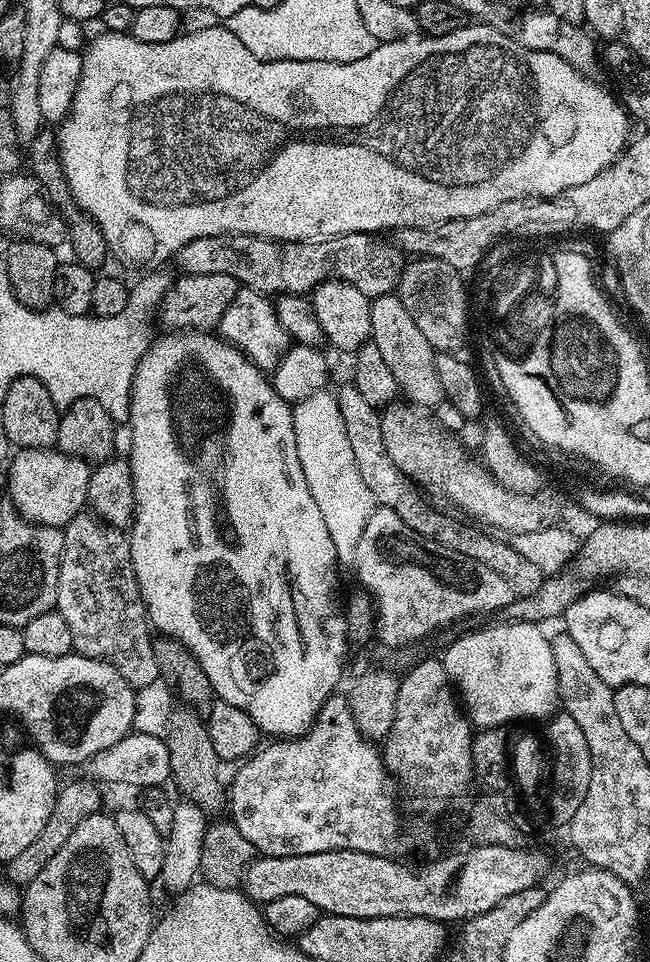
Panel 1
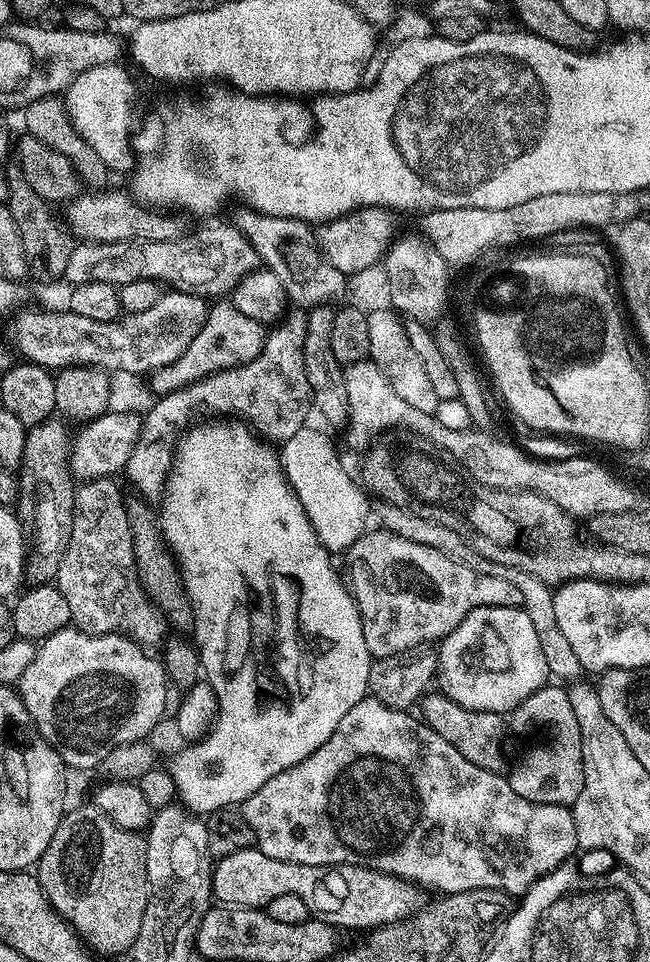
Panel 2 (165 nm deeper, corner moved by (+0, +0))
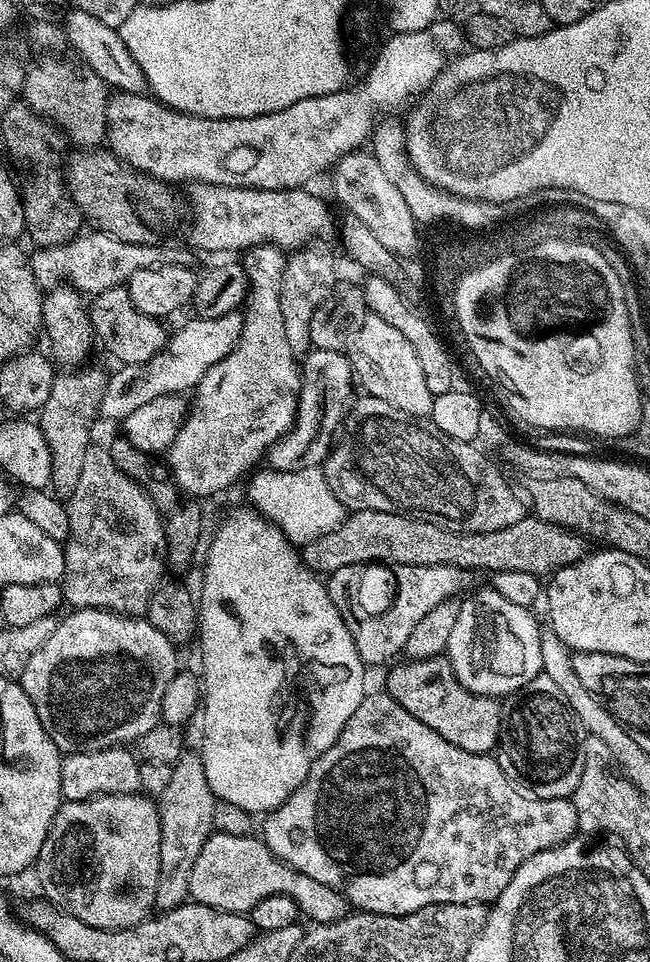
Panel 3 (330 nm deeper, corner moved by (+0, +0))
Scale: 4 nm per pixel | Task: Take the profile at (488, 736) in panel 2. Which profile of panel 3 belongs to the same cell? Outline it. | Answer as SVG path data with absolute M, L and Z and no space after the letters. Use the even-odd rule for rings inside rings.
M447 655L431 656L425 660L409 659L408 664L396 662L387 669L388 685L386 691L418 722L426 722L434 734L442 734L450 746L466 750L470 754L488 754L500 742L500 717L502 704L495 696L474 694L458 682ZM393 667L393 668L392 668ZM392 668L392 669L391 669ZM501 704L501 708L500 708Z

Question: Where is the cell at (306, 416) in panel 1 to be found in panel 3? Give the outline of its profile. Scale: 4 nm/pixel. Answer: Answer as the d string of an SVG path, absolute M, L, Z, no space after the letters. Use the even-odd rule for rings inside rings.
M319 467L303 468L297 472L267 471L257 471L251 477L255 511L264 519L272 521L293 544L309 544L314 538L322 538L322 534L330 534L330 530L334 530L344 521L344 504L334 494L334 490L330 490Z

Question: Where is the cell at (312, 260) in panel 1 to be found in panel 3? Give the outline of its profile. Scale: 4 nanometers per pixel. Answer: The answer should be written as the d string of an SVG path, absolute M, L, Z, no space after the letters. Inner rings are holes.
M99 230L86 232L58 247L35 249L29 255L29 264L31 270L34 271L35 281L43 291L49 292L53 288L68 285L81 294L93 297L107 288L119 288L127 285L130 274L134 274L138 270L154 268L157 264L188 266L193 263L191 251L188 253L183 252L180 248L164 248L165 246L160 244L122 242Z

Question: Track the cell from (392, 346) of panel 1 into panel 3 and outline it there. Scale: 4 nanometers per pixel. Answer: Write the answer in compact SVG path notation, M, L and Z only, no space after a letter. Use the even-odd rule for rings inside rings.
M370 314L362 322L362 330L358 330L358 334L348 345L346 355L352 363L352 371L359 387L361 384L367 395L382 398L382 402L403 415L431 417L432 395L426 386L426 377L422 374L418 354L414 354L410 342L406 342L406 337L394 330L390 322Z

